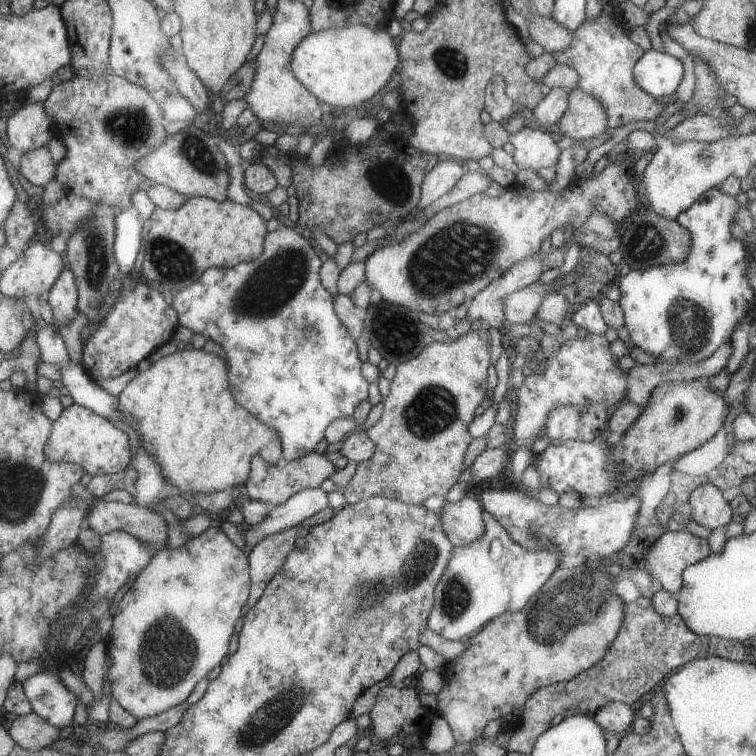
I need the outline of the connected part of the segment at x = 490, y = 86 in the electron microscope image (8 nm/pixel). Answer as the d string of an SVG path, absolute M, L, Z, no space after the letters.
M500 74L489 79L484 88L484 110L492 121L505 124L507 118L515 115L513 101L505 94L505 81Z

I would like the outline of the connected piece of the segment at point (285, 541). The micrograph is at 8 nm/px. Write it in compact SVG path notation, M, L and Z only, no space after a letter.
M298 524L272 535L265 535L251 547L249 574L252 575L252 590L249 593L249 608L259 600L266 582L269 582L287 553L294 548L293 542L300 535L300 529L297 529L296 526Z

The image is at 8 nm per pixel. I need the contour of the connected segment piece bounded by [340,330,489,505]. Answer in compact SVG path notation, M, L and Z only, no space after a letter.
M475 330L475 332L468 332L463 336L459 336L455 340L446 342L430 342L427 343L417 356L410 358L408 361L396 365L396 371L393 375L388 393L382 402L382 412L380 418L368 429L364 429L365 434L369 440L374 444L374 453L371 458L356 463L356 469L353 476L347 484L341 488L340 492L347 504L353 504L360 500L371 497L387 497L388 499L395 499L405 504L421 505L421 503L429 496L445 496L447 490L457 482L459 472L461 472L461 462L464 462L463 452L466 452L468 446L471 444L471 435L468 431L469 423L475 416L475 408L482 404L482 400L486 398L487 380L485 380L485 372L489 368L489 350L487 350L487 334L483 330Z

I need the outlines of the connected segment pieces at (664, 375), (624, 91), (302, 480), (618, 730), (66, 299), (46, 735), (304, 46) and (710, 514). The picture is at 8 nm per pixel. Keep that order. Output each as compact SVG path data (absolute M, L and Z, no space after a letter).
M730 342L723 343L711 356L696 363L673 363L659 361L646 365L634 365L626 371L624 400L646 405L650 392L657 385L669 381L691 381L700 377L713 377L724 368L732 353Z
M619 6L611 16L600 13L592 21L581 23L574 31L572 41L562 53L551 53L556 64L567 65L577 76L577 88L593 95L604 107L607 126L629 126L629 122L655 120L663 109L661 102L637 86L633 78L633 66L645 52L627 37L627 28L619 24Z
M315 451L304 457L286 462L283 467L265 462L259 455L252 458L252 472L249 473L245 490L249 499L271 503L274 506L283 504L290 496L304 488L319 487L325 478L329 478L337 468L331 460Z
M609 701L590 714L603 730L609 730L618 737L630 731L635 715L636 706L629 706L619 701Z
M68 265L50 290L49 298L56 318L55 330L58 330L59 326L69 324L73 317L77 316L79 300L78 282L73 269Z
M35 711L16 718L10 728L11 736L28 751L47 748L59 739L59 729Z
M351 25L315 31L296 46L291 67L299 82L335 110L351 110L385 86L397 66L397 50L386 29Z
M709 483L696 486L688 496L688 503L690 520L710 530L726 526L731 520L729 503L721 497L721 491Z

